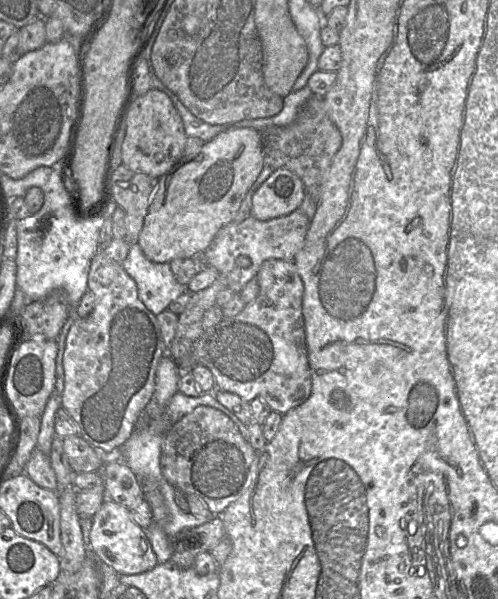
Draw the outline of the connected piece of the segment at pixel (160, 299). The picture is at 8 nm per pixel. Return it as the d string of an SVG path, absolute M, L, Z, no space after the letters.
M138 243L130 246L128 256L121 265L135 281L139 299L155 316L166 310L171 302L187 290L186 286L181 285L176 280L169 263L156 263L150 261L144 255Z

